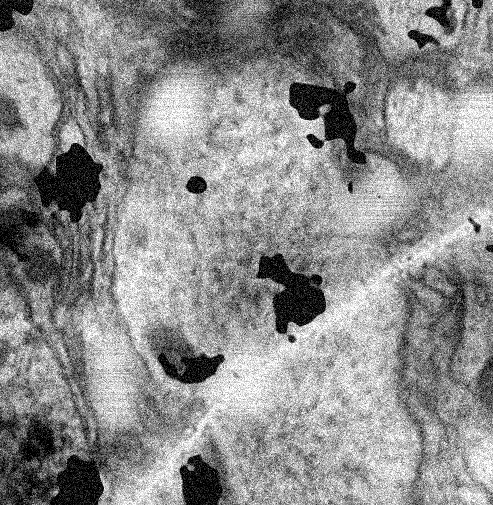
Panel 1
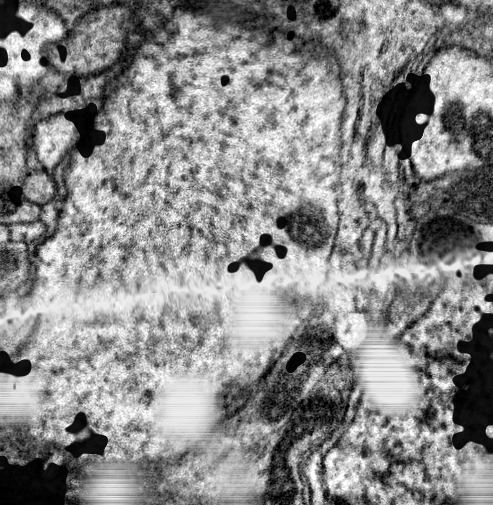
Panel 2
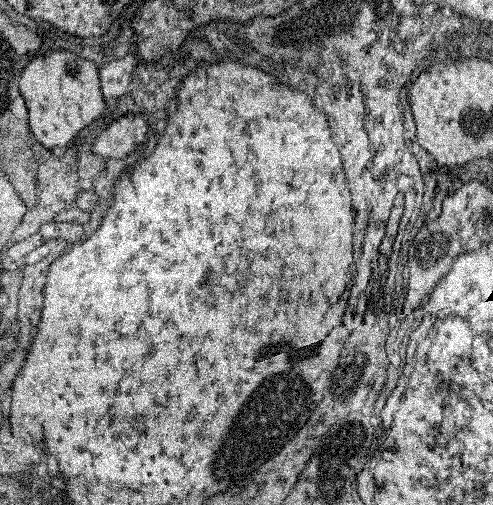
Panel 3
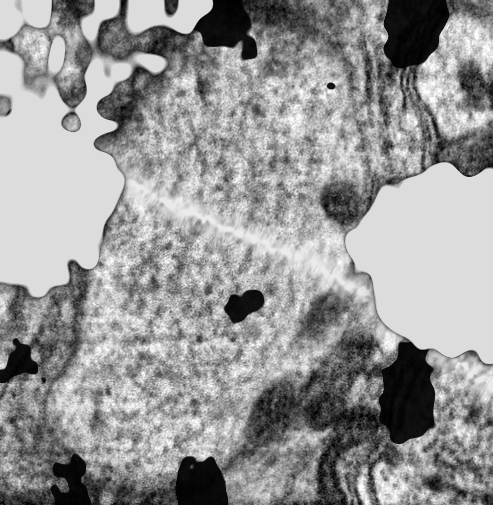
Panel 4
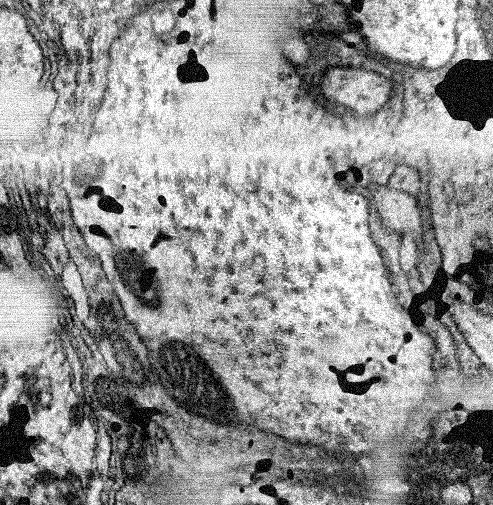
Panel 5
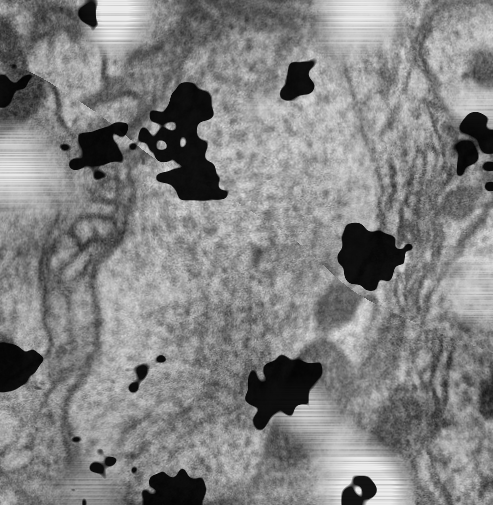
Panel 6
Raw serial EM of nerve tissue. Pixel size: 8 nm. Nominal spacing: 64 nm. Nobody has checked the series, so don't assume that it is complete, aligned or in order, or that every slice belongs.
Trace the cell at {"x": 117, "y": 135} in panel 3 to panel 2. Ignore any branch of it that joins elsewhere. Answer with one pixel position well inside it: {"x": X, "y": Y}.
{"x": 48, "y": 142}

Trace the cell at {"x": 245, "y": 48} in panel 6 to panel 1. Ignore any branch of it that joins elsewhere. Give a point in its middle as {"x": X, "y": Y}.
{"x": 251, "y": 289}

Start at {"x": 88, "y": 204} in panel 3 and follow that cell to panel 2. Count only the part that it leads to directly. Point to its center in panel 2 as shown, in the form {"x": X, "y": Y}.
{"x": 39, "y": 187}

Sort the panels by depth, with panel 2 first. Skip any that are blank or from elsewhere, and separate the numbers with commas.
2, 4, 5, 1, 6, 3

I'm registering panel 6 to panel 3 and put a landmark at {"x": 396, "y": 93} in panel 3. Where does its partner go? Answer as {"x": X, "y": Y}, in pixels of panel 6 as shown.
{"x": 408, "y": 48}

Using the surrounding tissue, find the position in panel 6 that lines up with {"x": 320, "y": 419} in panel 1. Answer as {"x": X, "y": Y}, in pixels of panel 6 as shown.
{"x": 178, "y": 373}

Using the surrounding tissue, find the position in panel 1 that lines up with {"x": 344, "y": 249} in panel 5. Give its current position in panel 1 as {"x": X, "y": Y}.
{"x": 358, "y": 328}

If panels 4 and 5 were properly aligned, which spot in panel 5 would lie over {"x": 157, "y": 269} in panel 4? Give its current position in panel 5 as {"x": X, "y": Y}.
{"x": 294, "y": 225}

